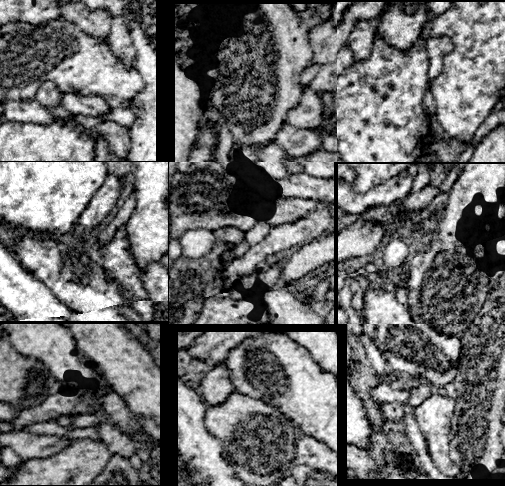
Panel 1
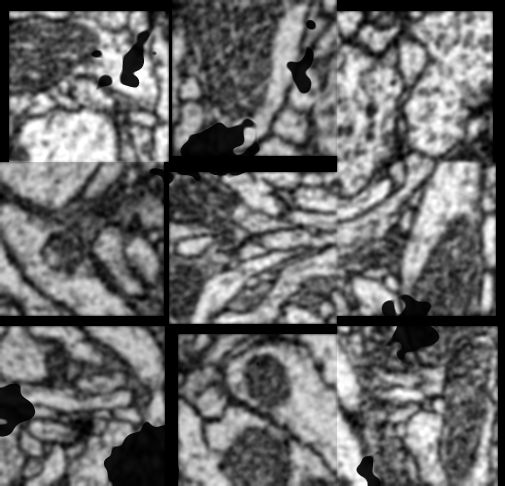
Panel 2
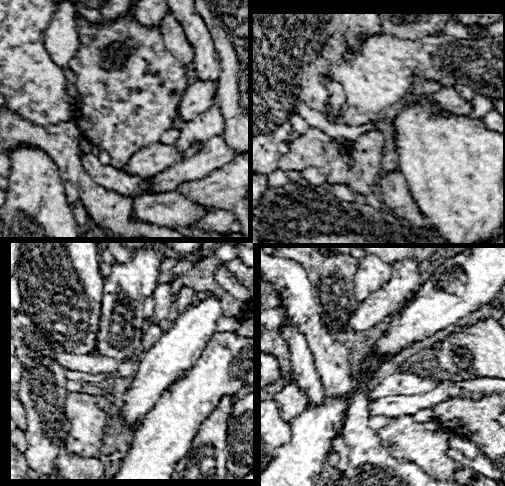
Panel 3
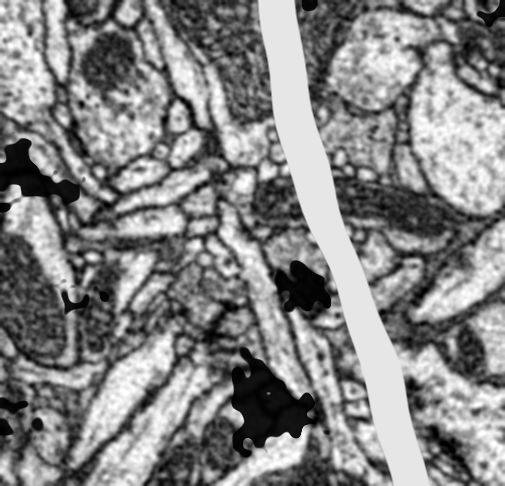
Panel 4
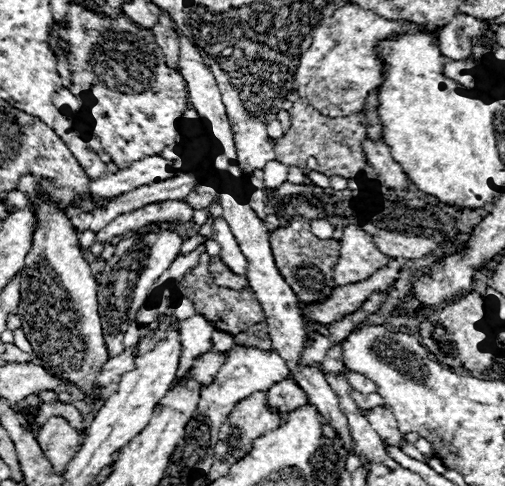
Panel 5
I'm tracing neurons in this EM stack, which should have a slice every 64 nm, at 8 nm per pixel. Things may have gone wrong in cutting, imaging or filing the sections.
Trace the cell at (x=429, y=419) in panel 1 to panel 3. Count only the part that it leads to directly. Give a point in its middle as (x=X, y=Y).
(x=87, y=421)

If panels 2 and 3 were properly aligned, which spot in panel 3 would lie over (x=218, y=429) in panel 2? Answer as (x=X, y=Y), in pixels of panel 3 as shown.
(x=281, y=423)

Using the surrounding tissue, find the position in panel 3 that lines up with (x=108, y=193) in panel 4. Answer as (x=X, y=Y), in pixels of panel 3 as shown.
(x=112, y=180)

